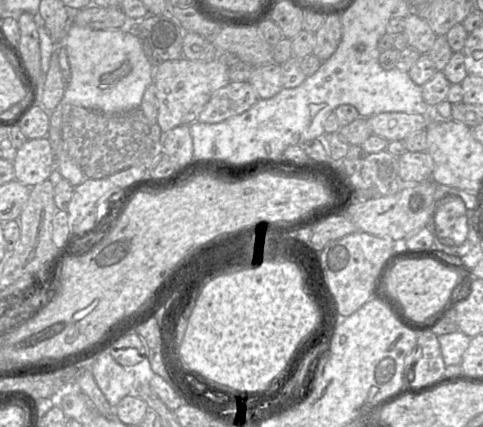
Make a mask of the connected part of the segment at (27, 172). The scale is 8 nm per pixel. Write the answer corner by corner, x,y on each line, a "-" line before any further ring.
48,137
27,139
13,161
14,179
27,187
47,180
55,169
55,156

